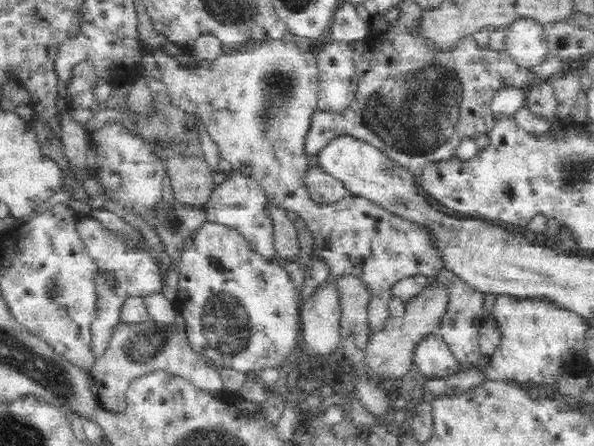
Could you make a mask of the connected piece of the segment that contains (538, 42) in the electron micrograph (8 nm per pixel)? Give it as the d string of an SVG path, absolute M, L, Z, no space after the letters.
M531 17L513 20L505 27L506 50L522 68L541 63L549 53L542 23Z

